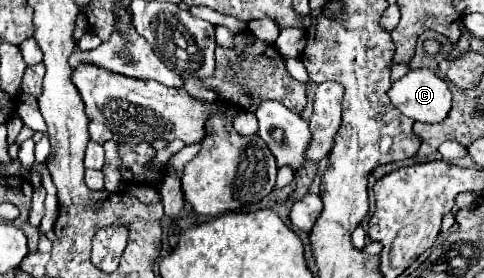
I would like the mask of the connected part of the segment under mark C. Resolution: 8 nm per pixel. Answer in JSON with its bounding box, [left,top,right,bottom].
[388,70,452,122]

